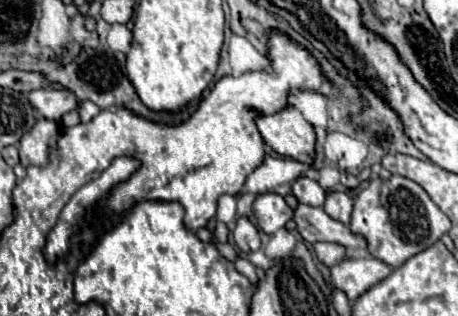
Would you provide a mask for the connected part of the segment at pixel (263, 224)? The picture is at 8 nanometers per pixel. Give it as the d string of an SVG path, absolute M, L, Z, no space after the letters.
M260 194L254 202L254 216L258 220L258 228L266 234L274 234L284 228L284 224L294 216L292 208L278 194Z

